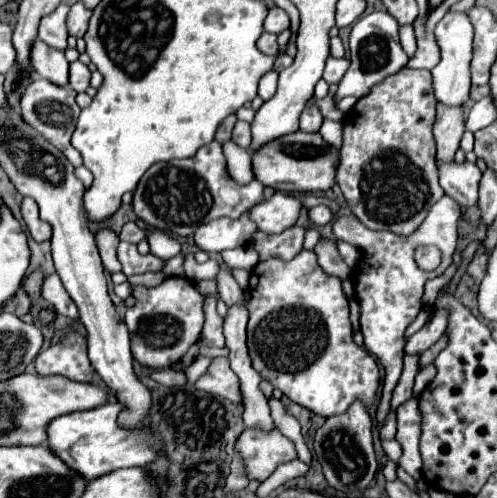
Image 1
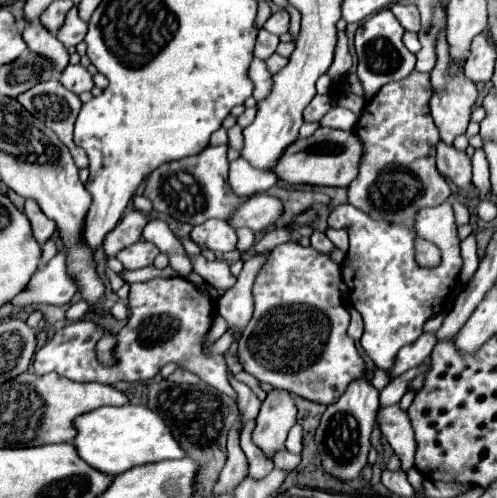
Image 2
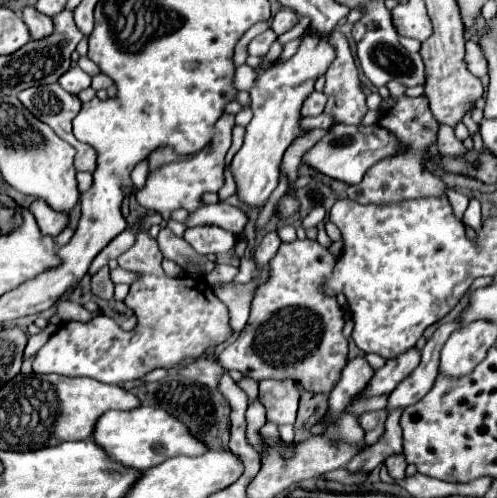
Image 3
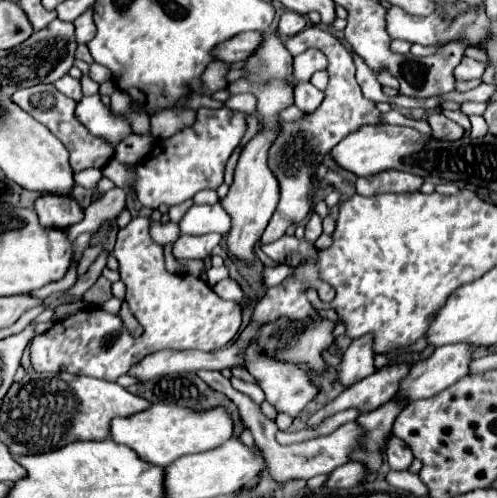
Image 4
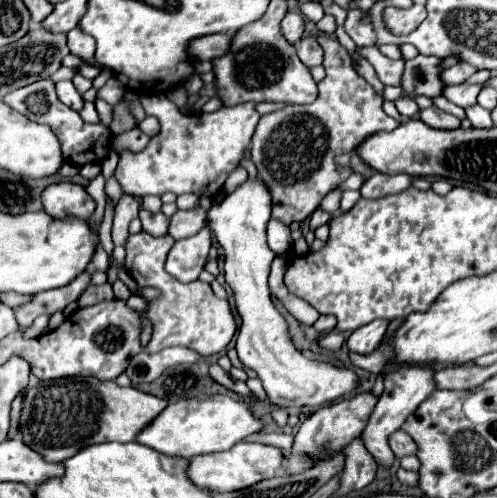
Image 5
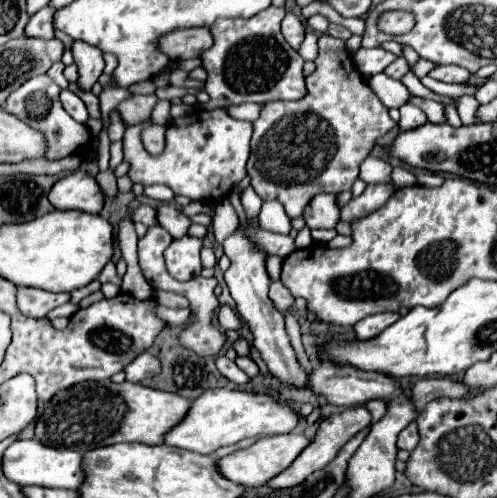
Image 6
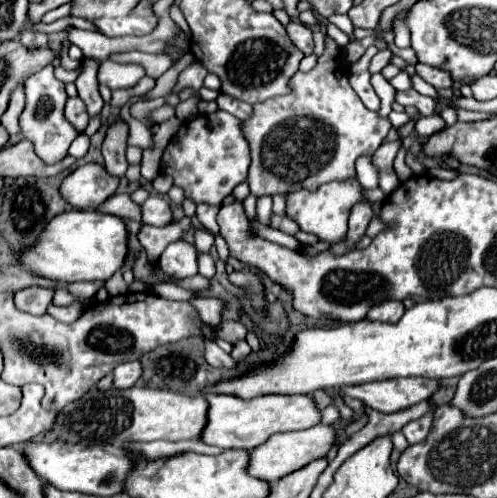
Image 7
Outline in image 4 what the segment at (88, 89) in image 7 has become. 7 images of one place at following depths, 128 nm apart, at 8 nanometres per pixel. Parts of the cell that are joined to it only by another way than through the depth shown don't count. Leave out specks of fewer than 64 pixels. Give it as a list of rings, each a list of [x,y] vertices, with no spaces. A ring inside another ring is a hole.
[[[92,8],[80,16],[80,20],[74,20],[74,28],[76,28],[76,42],[78,44],[88,44],[94,34],[96,34],[96,26],[92,24]]]

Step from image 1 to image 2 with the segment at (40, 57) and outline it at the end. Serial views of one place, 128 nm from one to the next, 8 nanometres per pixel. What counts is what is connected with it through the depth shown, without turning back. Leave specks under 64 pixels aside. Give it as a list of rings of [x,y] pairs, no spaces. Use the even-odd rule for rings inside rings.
[[[26,20],[26,26],[24,26],[24,42],[28,44],[28,48],[32,52],[50,58],[54,62],[54,66],[56,66],[58,72],[62,72],[64,66],[68,66],[68,52],[66,52],[66,48],[40,22]]]

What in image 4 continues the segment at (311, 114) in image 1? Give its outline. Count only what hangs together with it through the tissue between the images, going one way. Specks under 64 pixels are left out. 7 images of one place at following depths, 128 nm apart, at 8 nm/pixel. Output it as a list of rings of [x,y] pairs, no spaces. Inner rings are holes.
[[[296,82],[294,88],[294,104],[302,110],[302,112],[314,112],[316,106],[320,106],[324,94],[312,86],[310,82]]]

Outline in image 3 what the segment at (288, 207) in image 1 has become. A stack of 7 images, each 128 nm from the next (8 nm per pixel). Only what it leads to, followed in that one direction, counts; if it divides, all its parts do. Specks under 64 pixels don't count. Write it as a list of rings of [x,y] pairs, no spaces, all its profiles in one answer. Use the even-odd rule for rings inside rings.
[[[216,202],[216,204],[202,204],[200,208],[196,208],[188,220],[186,226],[194,228],[194,226],[220,226],[232,234],[240,234],[246,226],[248,218],[246,212],[240,210],[238,206],[230,206],[226,202]]]

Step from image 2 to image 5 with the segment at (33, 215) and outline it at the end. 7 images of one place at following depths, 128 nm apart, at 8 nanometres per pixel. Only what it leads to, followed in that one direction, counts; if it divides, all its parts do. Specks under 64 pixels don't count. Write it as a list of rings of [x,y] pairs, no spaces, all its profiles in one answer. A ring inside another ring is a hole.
[[[70,182],[50,184],[42,192],[42,200],[44,200],[44,210],[56,218],[64,218],[72,214],[72,216],[90,220],[96,208],[96,202],[86,192],[86,188],[80,184],[70,184]]]

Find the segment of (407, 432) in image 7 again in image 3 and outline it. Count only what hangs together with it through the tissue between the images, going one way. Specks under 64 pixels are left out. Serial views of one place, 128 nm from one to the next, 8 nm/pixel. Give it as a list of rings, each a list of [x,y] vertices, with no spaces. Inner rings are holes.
[[[392,454],[392,456],[386,458],[384,464],[386,464],[386,468],[388,468],[388,472],[390,472],[392,478],[396,478],[396,480],[404,478],[404,470],[406,470],[406,466],[408,466],[404,454]]]

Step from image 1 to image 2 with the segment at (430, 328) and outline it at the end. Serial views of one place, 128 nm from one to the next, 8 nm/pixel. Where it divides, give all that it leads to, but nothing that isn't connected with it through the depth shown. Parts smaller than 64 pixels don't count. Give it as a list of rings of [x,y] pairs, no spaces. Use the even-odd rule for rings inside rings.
[[[424,332],[416,342],[400,348],[400,352],[396,354],[396,364],[394,364],[394,366],[390,368],[390,372],[388,372],[390,378],[396,378],[396,376],[404,374],[406,370],[420,366],[420,364],[430,356],[434,344],[436,344],[434,334],[426,334],[426,332]]]

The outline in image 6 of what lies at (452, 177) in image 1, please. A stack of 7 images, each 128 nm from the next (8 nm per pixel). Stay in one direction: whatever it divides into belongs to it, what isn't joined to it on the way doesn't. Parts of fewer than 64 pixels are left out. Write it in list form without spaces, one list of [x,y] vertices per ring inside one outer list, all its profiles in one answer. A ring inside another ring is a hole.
[[[412,96],[408,102],[414,104],[414,106],[420,106],[420,108],[424,110],[424,114],[428,116],[428,120],[434,122],[434,124],[440,124],[440,122],[446,120],[446,118],[444,118],[444,106],[442,106],[440,102],[426,100],[426,98],[416,98],[416,96]]]

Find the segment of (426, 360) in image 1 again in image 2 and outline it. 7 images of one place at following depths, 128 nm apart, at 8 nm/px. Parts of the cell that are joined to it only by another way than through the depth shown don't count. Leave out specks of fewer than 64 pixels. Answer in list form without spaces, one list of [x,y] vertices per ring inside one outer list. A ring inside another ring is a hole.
[[[420,366],[420,368],[416,368],[416,370],[408,370],[408,372],[404,372],[404,376],[398,376],[396,380],[390,380],[390,382],[388,382],[388,386],[380,392],[380,404],[382,404],[382,406],[398,404],[398,402],[400,402],[400,398],[404,396],[404,392],[406,392],[408,380],[410,380],[410,378],[414,378],[414,376],[416,376],[416,374],[420,374],[420,372],[422,372],[422,366]]]

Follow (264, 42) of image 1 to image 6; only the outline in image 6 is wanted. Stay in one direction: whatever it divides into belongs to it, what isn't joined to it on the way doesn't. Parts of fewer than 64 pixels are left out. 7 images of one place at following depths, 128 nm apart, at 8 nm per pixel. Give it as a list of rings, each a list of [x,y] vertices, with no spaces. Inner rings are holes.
[[[176,28],[160,36],[158,50],[172,60],[198,58],[202,50],[212,46],[212,34],[208,28]]]

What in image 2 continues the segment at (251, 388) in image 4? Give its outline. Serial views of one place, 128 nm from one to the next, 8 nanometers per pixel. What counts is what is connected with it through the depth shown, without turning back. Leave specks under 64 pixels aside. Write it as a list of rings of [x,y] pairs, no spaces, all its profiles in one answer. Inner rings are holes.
[[[248,420],[242,428],[242,438],[240,438],[240,446],[244,448],[249,463],[248,476],[254,479],[264,478],[268,472],[274,468],[272,460],[252,442],[252,430],[256,426],[256,420]]]

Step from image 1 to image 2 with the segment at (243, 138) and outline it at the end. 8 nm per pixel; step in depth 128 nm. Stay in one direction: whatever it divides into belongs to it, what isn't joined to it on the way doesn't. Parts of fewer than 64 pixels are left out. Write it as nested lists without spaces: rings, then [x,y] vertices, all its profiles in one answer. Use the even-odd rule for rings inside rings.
[[[234,124],[230,130],[228,130],[228,146],[234,148],[234,150],[242,150],[244,146],[244,140],[242,140],[242,128],[238,124]]]

